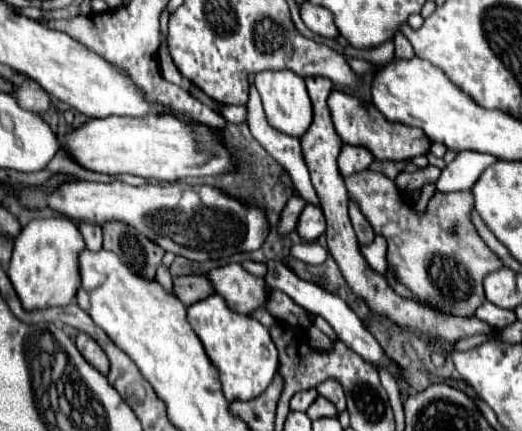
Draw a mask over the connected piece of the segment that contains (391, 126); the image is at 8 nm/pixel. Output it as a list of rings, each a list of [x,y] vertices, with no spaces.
[[[333,89],[327,103],[329,103],[329,109],[331,109],[333,125],[337,129],[337,135],[341,137],[341,141],[351,143],[351,145],[363,145],[369,151],[373,151],[373,155],[377,159],[409,161],[413,157],[425,155],[429,151],[429,147],[431,147],[429,137],[421,129],[411,129],[409,125],[399,125],[395,121],[387,121],[375,109],[375,105],[371,105],[369,101],[363,101],[363,99],[355,97],[355,95]]]

